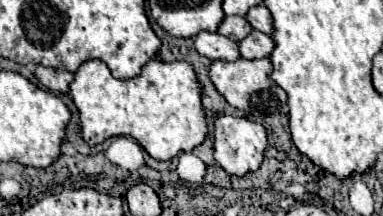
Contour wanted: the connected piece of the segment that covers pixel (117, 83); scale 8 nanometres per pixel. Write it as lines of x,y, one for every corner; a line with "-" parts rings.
88,59
74,73
74,81
70,83
68,95
80,113
80,137
88,145
98,145
110,137
124,135
124,137
134,137
148,151
148,155
154,157
156,161
170,161
180,151
182,153
192,151
196,145
200,145
208,131
206,121
204,121
202,101
200,101
200,85
196,81
192,65
184,61
164,63
160,59
152,59
142,67
140,75
122,81
122,79
112,77
104,61

